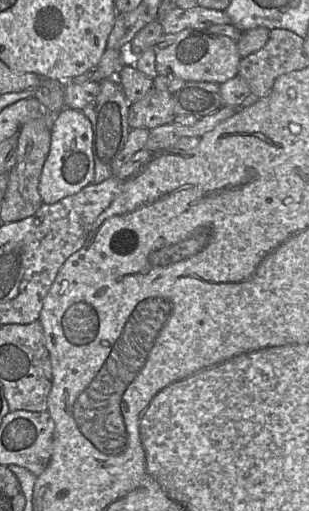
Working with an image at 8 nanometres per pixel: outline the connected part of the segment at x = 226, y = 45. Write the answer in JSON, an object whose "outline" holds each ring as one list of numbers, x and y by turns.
{"outline":[[184,29,174,34,162,34,153,49,159,75,174,75,187,81,224,83,238,75,241,56,237,41,202,29]]}

